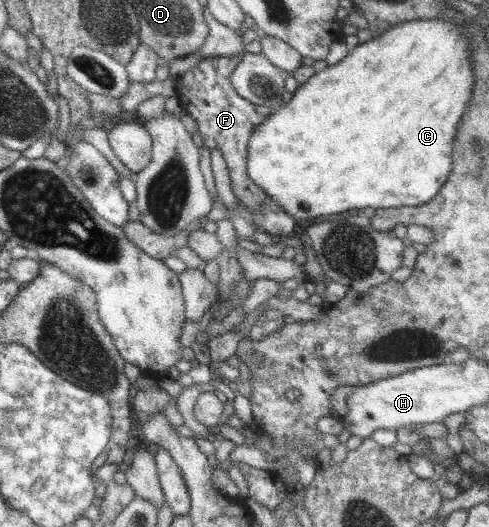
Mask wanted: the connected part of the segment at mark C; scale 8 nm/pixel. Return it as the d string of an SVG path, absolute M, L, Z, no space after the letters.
M443 19L401 22L386 32L373 36L368 42L359 43L339 62L326 66L323 70L313 73L306 82L298 84L289 102L279 107L275 113L270 113L263 118L259 126L255 126L246 144L246 176L263 190L273 203L277 203L277 207L281 207L285 214L295 220L309 220L309 218L331 216L345 211L361 212L364 208L398 209L429 202L449 174L451 158L447 156L451 156L457 122L463 110L467 108L467 100L471 94L473 73L471 73L469 44L468 28L456 26Z

